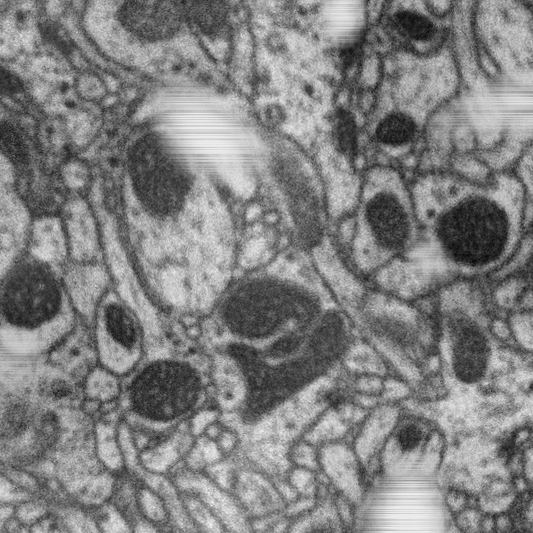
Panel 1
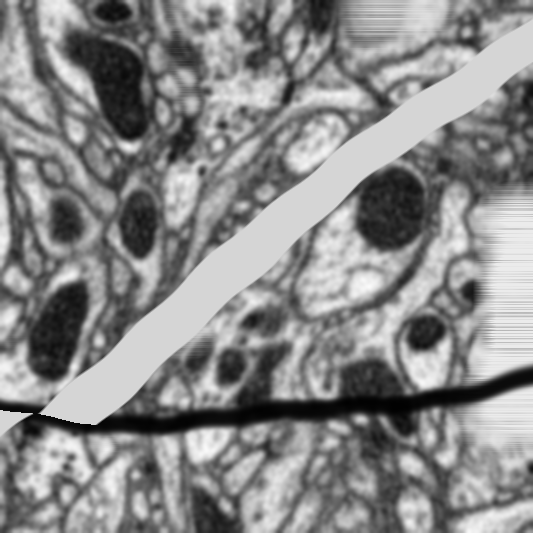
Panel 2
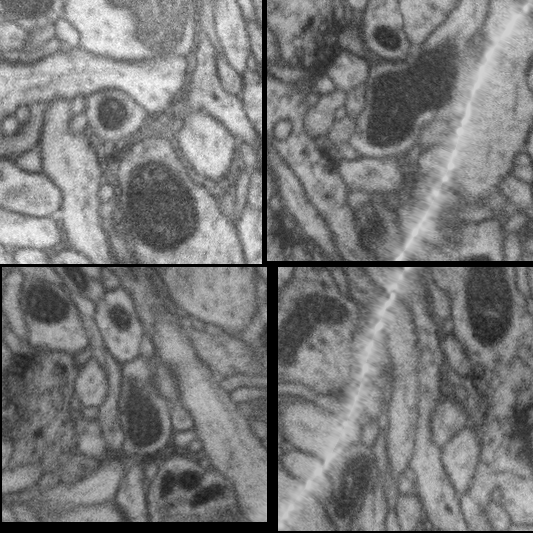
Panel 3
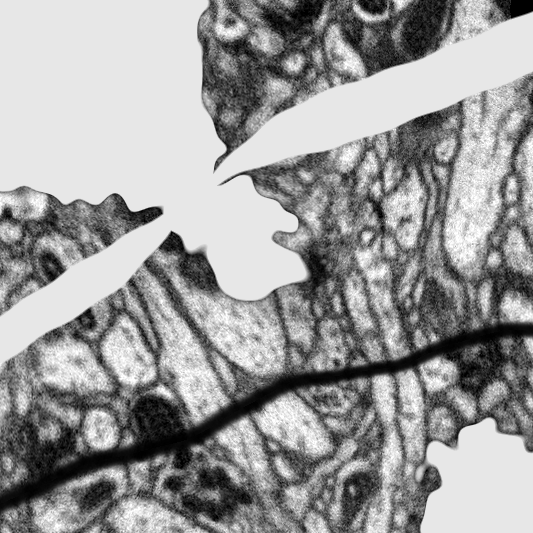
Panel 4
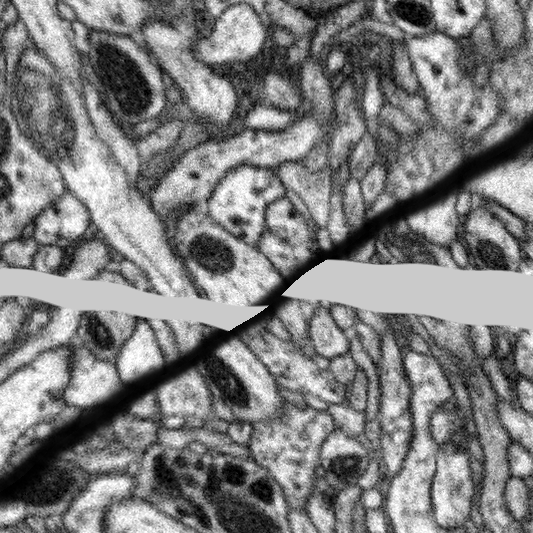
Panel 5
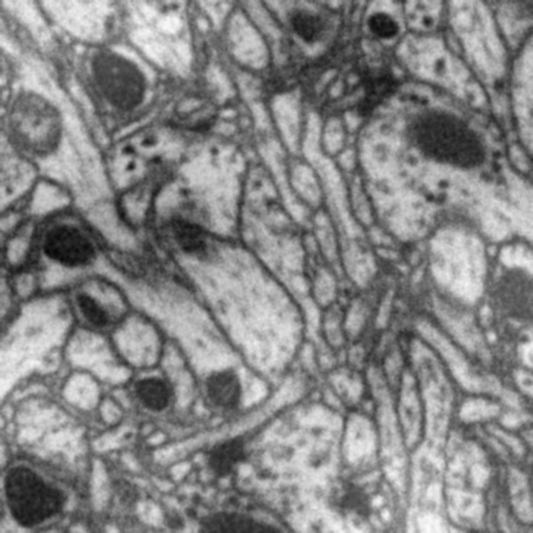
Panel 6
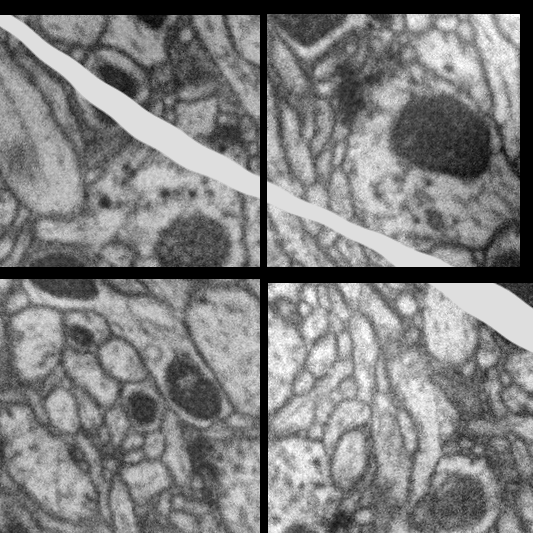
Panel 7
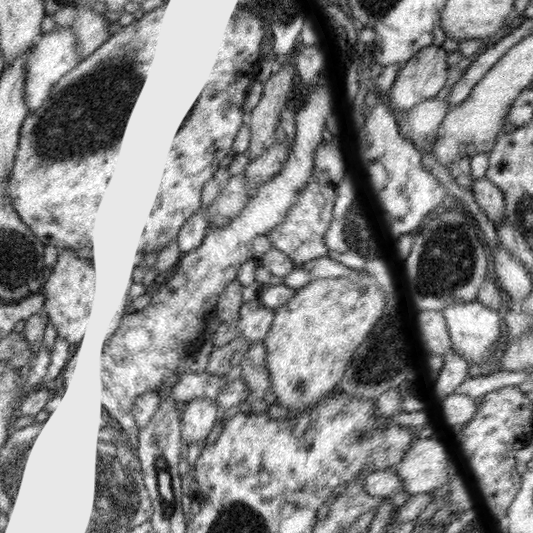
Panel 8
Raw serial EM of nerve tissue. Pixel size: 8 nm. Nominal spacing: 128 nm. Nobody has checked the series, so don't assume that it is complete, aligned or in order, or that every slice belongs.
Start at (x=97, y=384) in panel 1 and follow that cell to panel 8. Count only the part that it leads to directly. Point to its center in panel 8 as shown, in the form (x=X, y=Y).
(x=457, y=410)

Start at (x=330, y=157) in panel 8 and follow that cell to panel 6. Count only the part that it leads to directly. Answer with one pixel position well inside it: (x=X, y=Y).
(x=269, y=234)

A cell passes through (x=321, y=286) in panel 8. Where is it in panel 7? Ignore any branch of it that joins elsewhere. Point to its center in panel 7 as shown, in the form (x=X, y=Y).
(x=251, y=352)

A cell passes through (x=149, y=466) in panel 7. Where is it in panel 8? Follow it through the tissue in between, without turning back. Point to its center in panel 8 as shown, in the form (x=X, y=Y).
(x=423, y=462)

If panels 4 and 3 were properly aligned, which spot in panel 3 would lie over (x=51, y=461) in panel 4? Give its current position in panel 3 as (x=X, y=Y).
(x=38, y=408)

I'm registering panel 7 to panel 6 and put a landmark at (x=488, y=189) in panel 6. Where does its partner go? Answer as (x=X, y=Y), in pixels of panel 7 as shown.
(x=480, y=192)

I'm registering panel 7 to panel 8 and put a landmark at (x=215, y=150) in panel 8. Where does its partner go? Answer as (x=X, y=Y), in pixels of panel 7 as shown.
(x=349, y=175)

